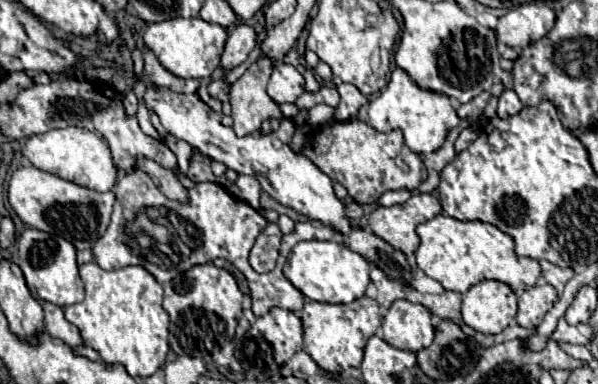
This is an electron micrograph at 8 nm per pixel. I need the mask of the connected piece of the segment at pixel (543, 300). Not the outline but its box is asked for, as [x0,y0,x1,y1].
[517,284,557,328]

